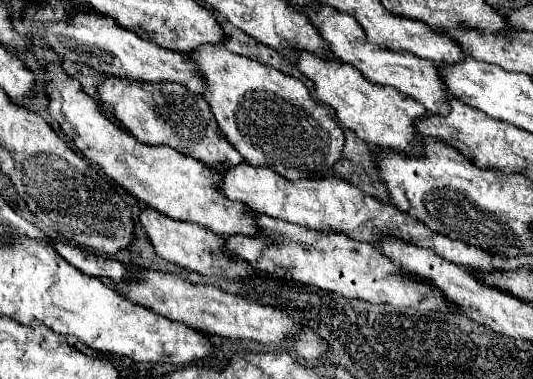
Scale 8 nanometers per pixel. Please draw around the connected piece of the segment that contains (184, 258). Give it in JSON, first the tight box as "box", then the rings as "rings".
{"box":[139,208,255,278],"rings":[[[143,208],[141,214],[139,214],[139,222],[149,238],[149,242],[153,244],[155,252],[169,260],[169,262],[175,262],[187,270],[195,270],[203,276],[225,276],[225,278],[235,278],[235,276],[249,276],[249,274],[255,274],[255,270],[245,264],[243,260],[239,258],[233,258],[227,250],[225,250],[225,236],[217,236],[213,232],[209,232],[207,228],[201,228],[197,224],[191,224],[191,222],[179,222],[179,220],[173,220],[165,214],[159,214],[155,208]]]}

